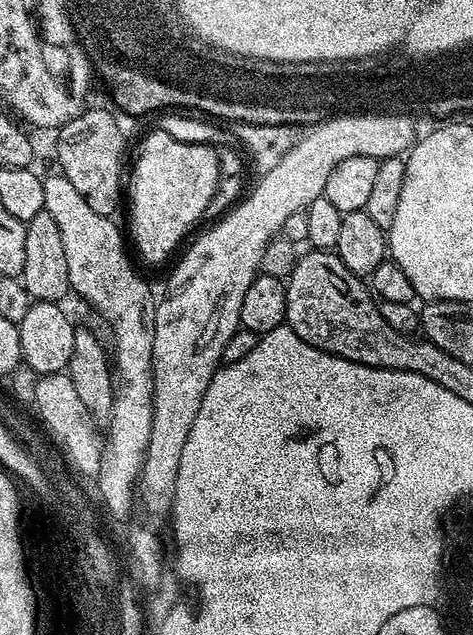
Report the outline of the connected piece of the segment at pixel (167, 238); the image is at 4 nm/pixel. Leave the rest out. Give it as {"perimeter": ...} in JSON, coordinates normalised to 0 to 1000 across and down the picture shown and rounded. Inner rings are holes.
{"perimeter":[[[338,202],[317,205],[296,225],[300,231],[283,255],[283,301],[271,306],[271,318],[275,312],[283,329],[275,369],[304,411],[342,413],[395,380],[393,367],[419,348],[429,348],[461,288],[461,236],[450,230],[364,220]]]}

